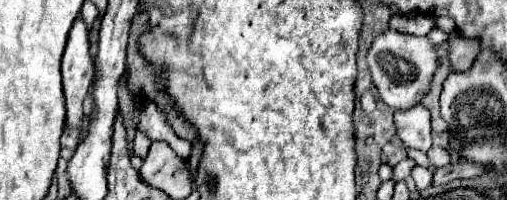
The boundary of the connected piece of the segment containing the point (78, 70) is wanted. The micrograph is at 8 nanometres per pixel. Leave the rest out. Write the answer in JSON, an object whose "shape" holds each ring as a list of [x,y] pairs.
{"shape":[[[81,16],[75,20],[63,54],[63,90],[67,100],[67,126],[79,128],[83,118],[83,100],[95,76],[95,62],[89,52],[87,24]]]}

